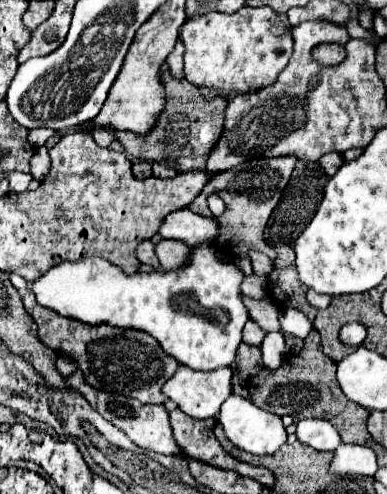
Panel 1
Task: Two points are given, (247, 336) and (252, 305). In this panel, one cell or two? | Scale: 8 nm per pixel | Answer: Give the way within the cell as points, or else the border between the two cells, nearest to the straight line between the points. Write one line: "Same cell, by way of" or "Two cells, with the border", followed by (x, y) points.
Two cells, with the border (249, 319), (254, 320), (254, 322), (256, 322), (256, 324), (259, 324), (260, 328), (262, 328), (262, 330), (267, 331), (267, 333)

